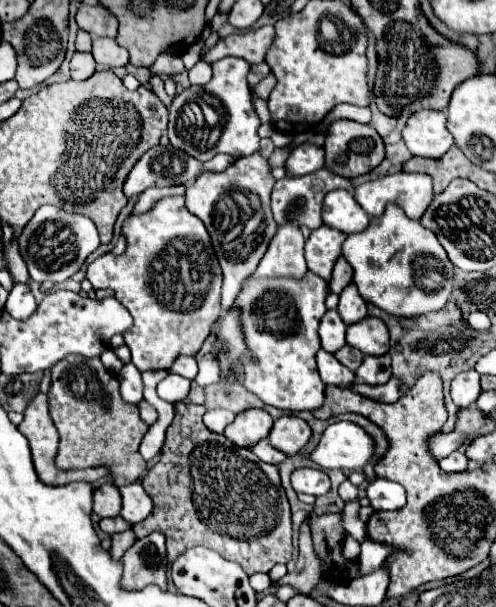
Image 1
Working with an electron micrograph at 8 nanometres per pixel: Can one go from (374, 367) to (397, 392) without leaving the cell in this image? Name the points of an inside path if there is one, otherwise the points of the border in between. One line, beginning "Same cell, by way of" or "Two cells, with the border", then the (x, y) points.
Two cells, with the border (356, 382), (366, 383), (369, 385), (380, 385), (389, 381), (389, 379), (392, 376)

